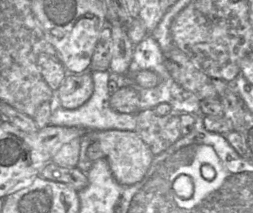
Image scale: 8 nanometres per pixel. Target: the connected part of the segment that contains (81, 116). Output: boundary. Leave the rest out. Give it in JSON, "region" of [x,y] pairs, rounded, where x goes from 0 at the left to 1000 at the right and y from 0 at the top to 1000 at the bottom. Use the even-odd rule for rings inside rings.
{"region":[[[435,333],[360,338],[372,423],[356,465],[300,512],[217,512],[194,582],[245,596],[308,596],[352,615],[534,615],[534,535],[470,531],[435,498]]]}

